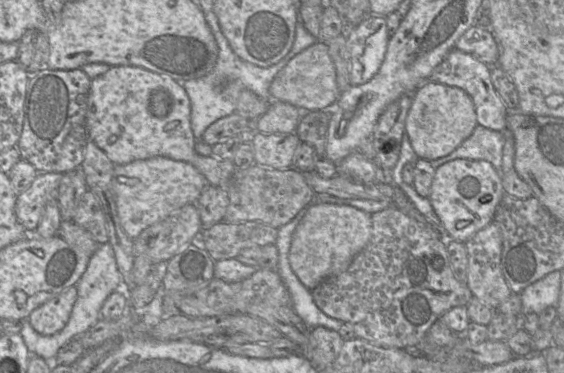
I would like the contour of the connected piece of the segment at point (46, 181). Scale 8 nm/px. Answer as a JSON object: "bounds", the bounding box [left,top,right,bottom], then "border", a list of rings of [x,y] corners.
{"bounds":[16,172,63,233],"border":[[[38,172],[30,187],[17,196],[16,217],[27,233],[34,233],[36,230],[46,204],[52,199],[58,200],[58,191],[62,178],[63,174],[59,172]]]}

